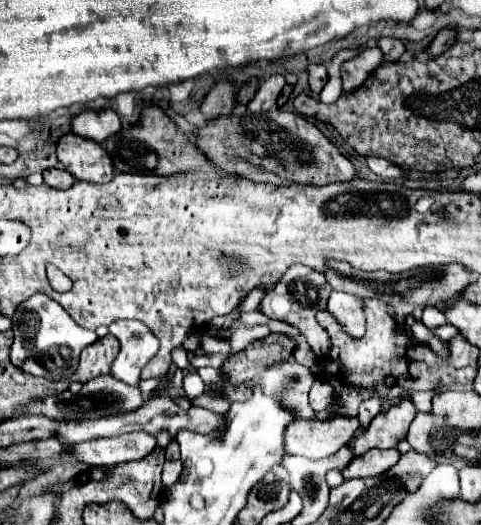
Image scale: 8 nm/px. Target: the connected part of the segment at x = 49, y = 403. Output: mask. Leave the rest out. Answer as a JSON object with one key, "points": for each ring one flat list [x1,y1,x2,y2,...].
{"points":[[102,375,102,377,96,377,88,383,84,383,82,391,78,395,72,395,70,391,64,391,60,395,44,399,44,403,36,403,32,407,20,409,20,413,16,417,40,413,40,415,46,415,46,417,52,417,52,419,96,419,96,417,134,411,134,409,142,407,142,403,144,403,144,399,142,399,140,387,124,385,120,379,114,379,112,375]]}

